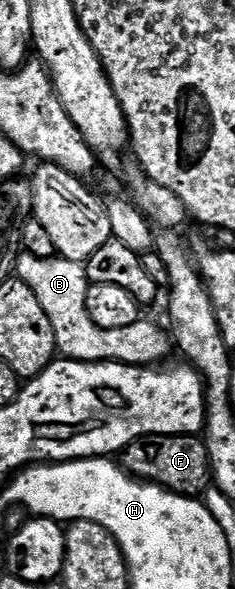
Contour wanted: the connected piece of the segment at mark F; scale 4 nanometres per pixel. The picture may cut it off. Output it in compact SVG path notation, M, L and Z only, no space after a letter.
M141 436L132 440L125 451L120 453L119 463L130 476L151 484L158 484L169 492L178 492L180 496L200 497L205 489L210 487L211 473L209 470L209 455L205 449L204 439L195 436Z

